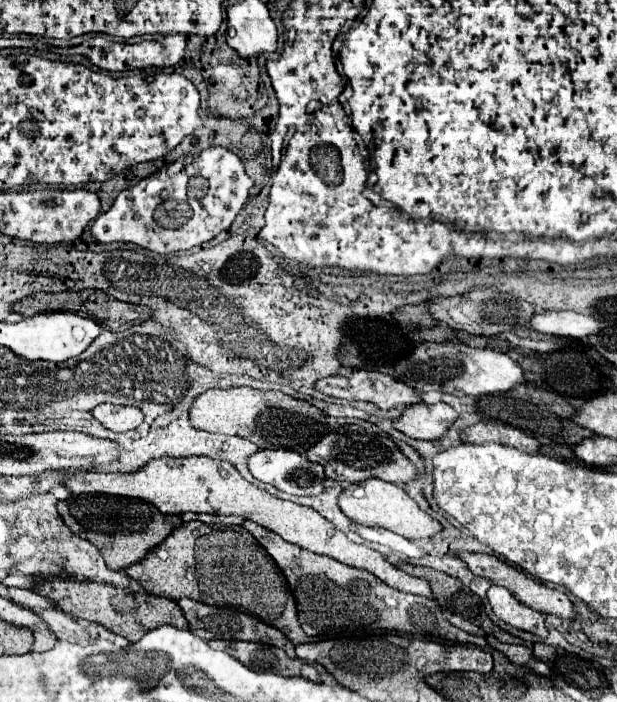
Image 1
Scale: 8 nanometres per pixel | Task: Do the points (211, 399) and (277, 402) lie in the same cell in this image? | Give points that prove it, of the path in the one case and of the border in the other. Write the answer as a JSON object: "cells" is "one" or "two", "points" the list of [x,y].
{"cells":"one","points":[[244,404]]}

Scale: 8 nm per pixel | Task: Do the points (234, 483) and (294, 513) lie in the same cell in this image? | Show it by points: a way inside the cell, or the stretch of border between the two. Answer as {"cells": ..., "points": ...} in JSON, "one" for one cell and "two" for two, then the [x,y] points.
{"cells":"one","points":[[264,505]]}

